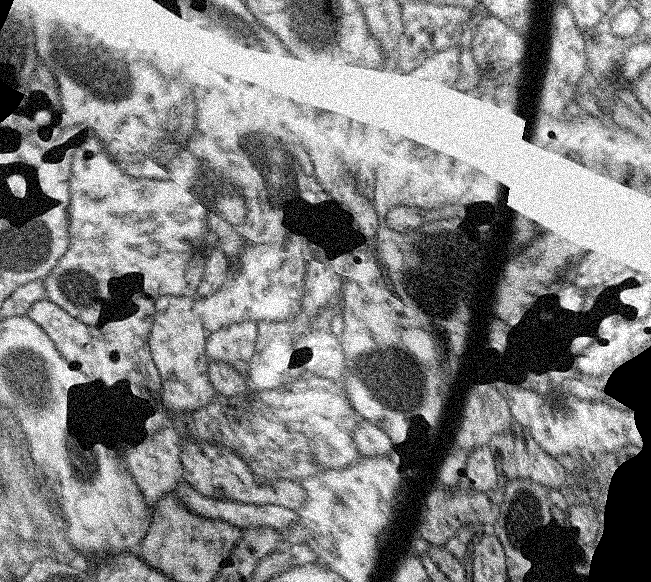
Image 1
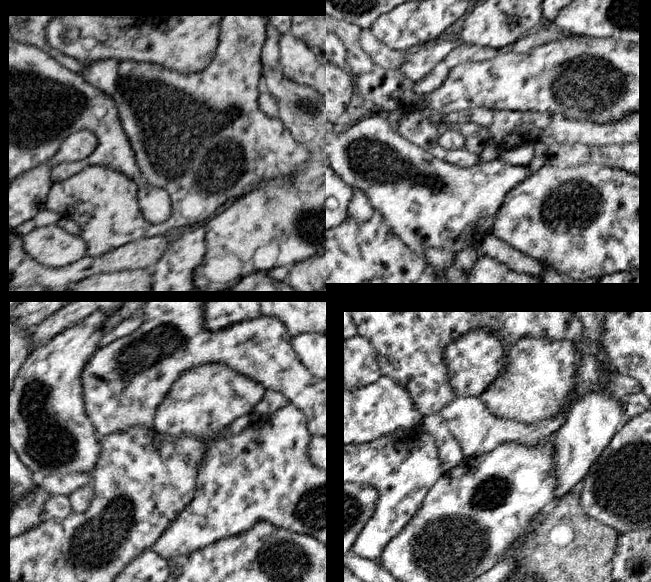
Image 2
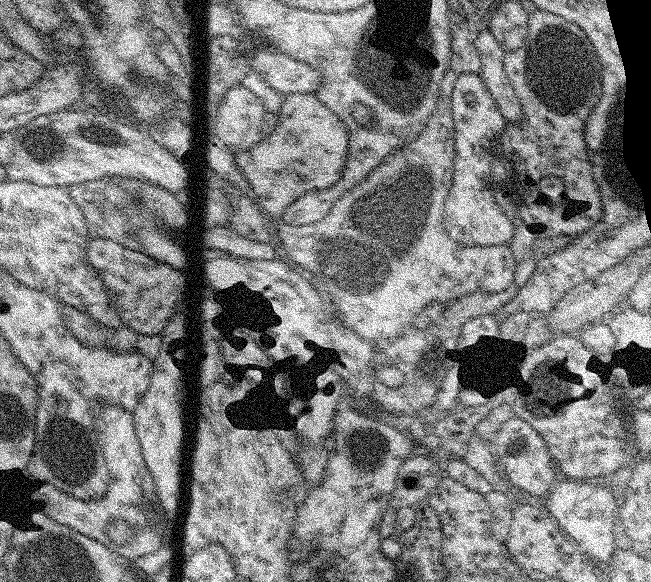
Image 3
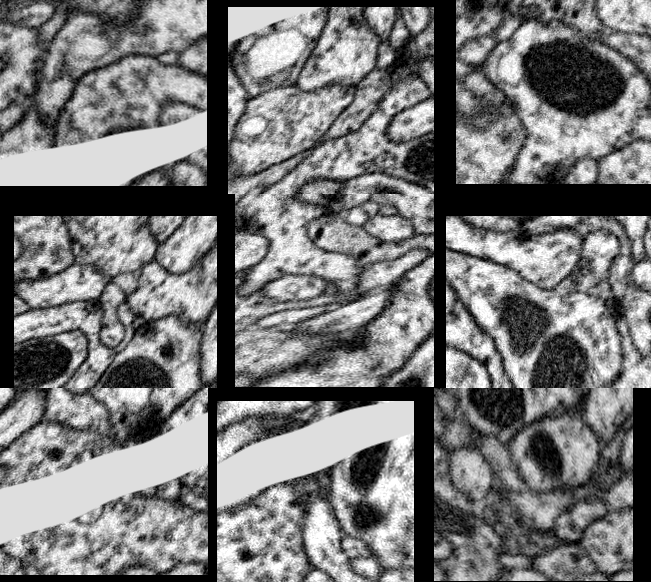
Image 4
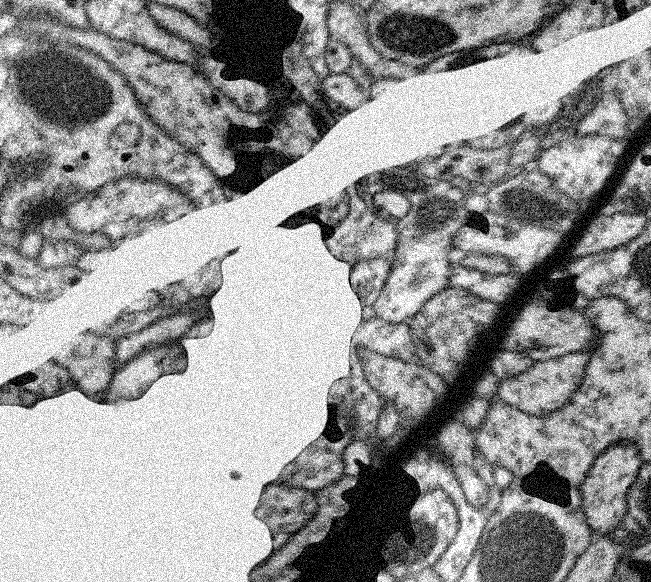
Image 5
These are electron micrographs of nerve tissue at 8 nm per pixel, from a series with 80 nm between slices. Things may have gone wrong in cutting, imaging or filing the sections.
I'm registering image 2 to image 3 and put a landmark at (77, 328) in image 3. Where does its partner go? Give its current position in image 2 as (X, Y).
(230, 467)

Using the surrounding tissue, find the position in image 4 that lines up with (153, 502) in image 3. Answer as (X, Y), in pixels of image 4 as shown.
(95, 302)

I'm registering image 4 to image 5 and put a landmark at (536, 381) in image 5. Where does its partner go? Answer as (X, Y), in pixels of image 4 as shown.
(187, 231)

